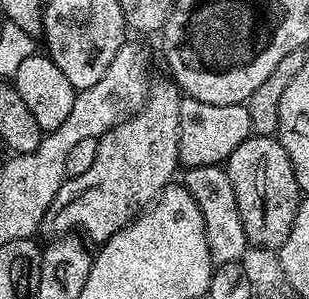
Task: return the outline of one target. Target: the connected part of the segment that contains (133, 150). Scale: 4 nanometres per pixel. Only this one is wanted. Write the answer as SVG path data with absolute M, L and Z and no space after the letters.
M164 78L152 85L145 105L136 116L128 116L119 126L107 130L99 137L99 150L95 153L95 162L83 174L66 179L64 186L55 194L47 214L43 218L39 232L46 241L60 240L62 236L73 233L80 234L86 241L100 246L119 230L123 230L132 220L136 220L154 200L160 196L164 188L174 183L173 176L179 172L179 106L183 96L172 79Z

